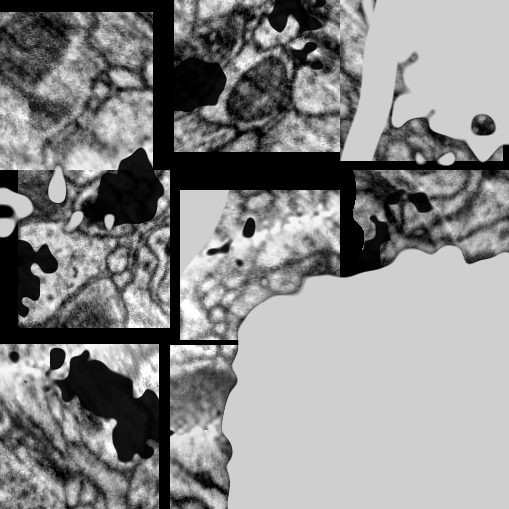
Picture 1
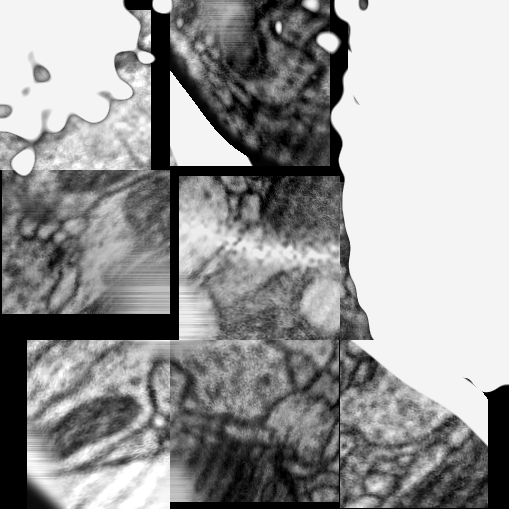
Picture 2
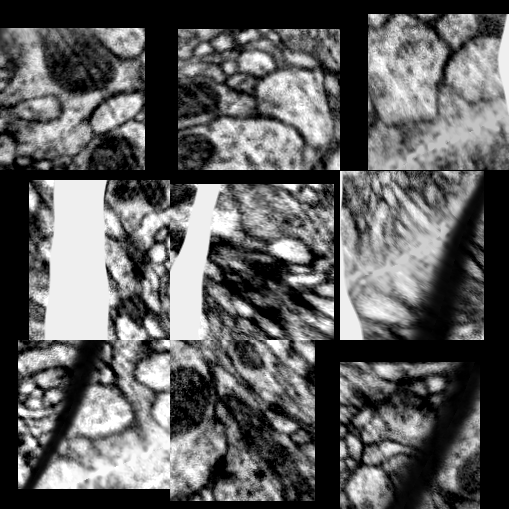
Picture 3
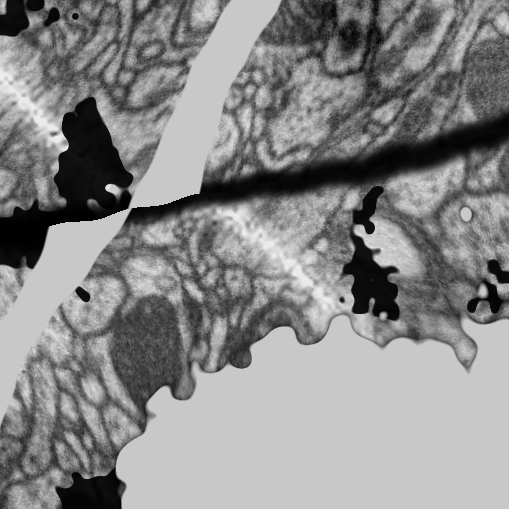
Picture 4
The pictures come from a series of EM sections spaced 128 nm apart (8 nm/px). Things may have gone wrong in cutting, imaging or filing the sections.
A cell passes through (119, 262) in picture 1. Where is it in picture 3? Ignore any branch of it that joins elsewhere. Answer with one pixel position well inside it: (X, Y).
(284, 425)

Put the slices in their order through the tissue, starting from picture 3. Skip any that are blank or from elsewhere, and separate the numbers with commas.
3, 4, 1, 2

